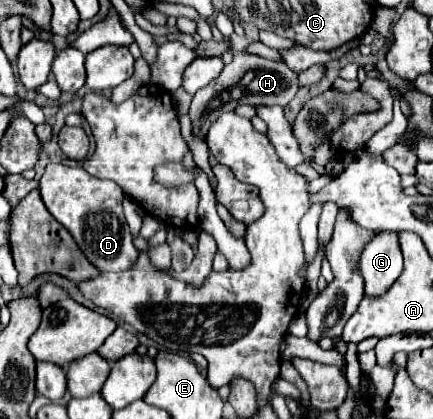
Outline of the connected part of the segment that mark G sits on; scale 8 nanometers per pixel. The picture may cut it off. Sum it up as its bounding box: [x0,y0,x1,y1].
[359,233,403,297]

